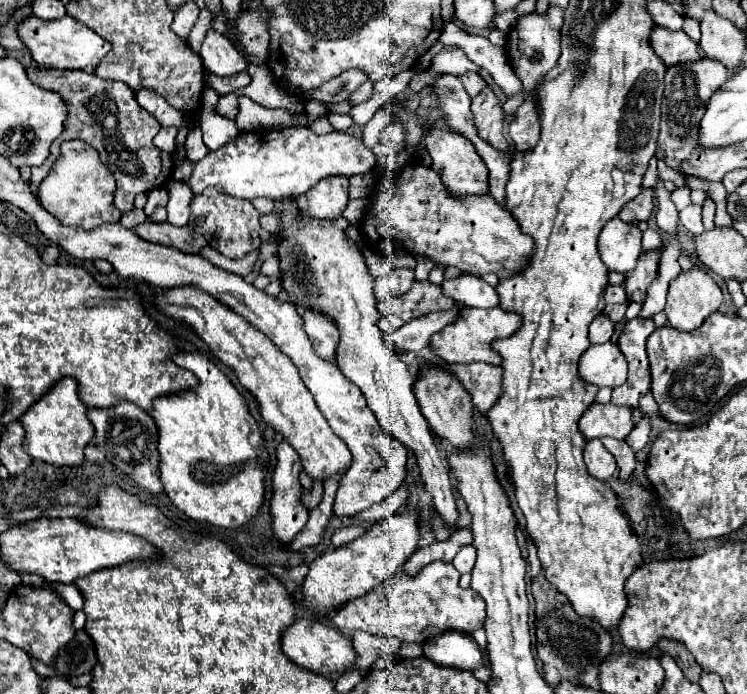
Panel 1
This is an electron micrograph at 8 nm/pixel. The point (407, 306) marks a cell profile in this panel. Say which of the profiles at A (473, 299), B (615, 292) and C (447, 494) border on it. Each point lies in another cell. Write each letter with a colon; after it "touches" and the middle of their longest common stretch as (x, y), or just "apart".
A: touches (447, 295)
B: apart
C: touches (377, 310)

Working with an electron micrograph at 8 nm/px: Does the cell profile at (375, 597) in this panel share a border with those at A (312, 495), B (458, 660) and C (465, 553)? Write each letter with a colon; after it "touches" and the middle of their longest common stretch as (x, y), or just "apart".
A: apart
B: touches (446, 631)
C: touches (455, 568)

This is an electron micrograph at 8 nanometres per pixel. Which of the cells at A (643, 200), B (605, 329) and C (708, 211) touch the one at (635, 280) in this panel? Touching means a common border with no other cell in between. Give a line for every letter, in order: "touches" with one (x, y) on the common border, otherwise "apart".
A: apart
B: apart
C: apart

